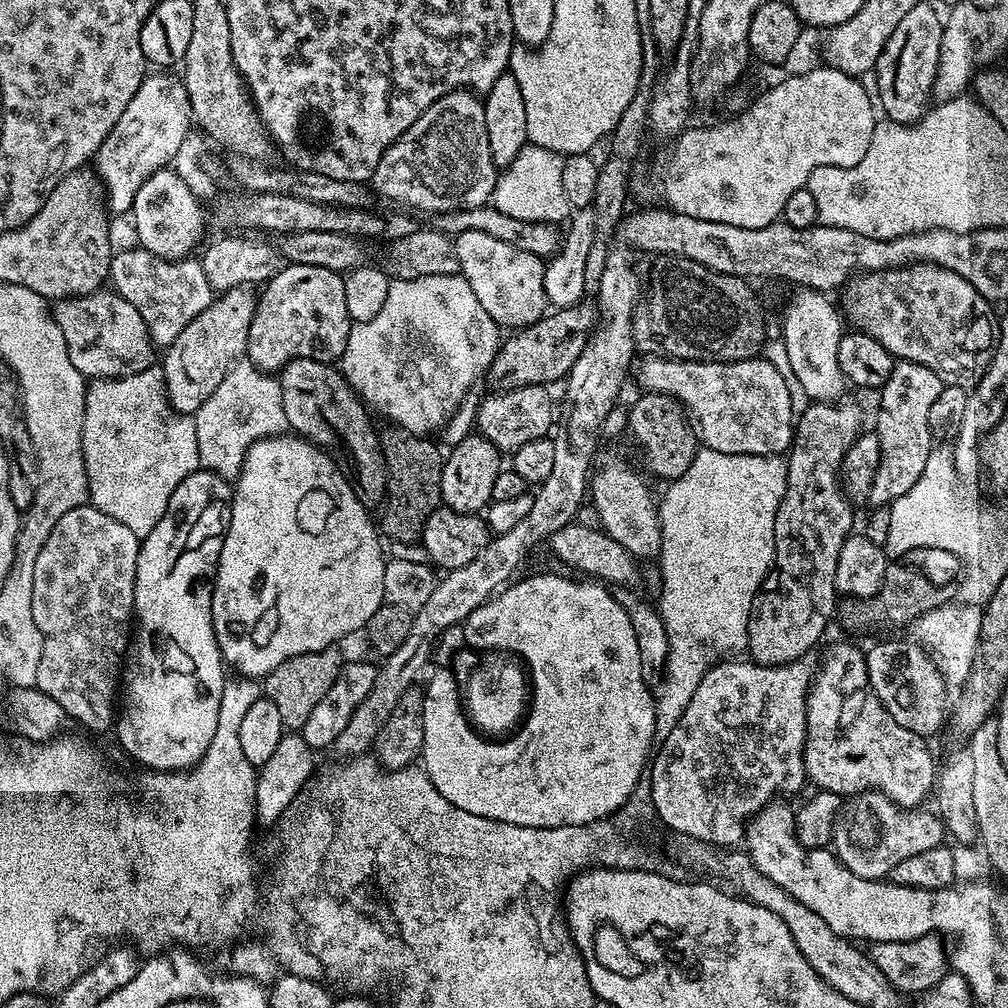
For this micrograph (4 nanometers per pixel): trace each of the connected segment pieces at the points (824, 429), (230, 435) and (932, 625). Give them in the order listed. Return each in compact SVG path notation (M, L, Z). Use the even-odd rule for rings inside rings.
M845 402L833 403L809 403L803 411L799 413L798 419L794 424L794 435L792 438L792 446L787 453L786 461L788 466L788 481L786 482L785 496L778 506L778 514L774 518L774 538L776 539L776 559L774 567L764 578L762 591L757 595L756 601L752 604L752 616L748 620L748 638L746 641L746 652L749 652L751 659L757 664L763 664L765 668L773 668L774 666L782 666L783 664L794 664L805 659L804 655L819 642L824 636L824 631L828 628L828 623L834 620L834 613L837 611L838 593L836 590L836 571L838 570L838 554L842 554L842 546L846 542L848 536L853 535L852 528L852 504L853 501L846 495L845 489L842 487L841 480L841 464L847 450L862 433L860 427L860 412L852 404L844 404Z
M246 358L238 359L228 368L210 398L194 413L192 421L201 467L224 480L235 481L249 446L287 431L280 381L260 372Z
M947 602L939 608L922 613L911 622L911 639L932 657L938 671L944 668L941 672L942 678L948 676L948 679L944 681L945 685L952 680L952 676L960 676L960 680L965 684L970 678L973 668L977 667L983 617L981 605ZM960 668L964 668L964 672L960 672Z

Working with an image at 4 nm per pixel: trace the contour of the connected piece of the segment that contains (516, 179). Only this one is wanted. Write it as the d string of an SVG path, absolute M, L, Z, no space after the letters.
M528 142L518 153L517 157L503 169L496 177L496 189L492 192L490 201L491 207L496 208L502 214L508 214L510 218L530 222L531 224L551 224L559 225L559 220L569 219L570 205L563 190L562 170L565 161L559 152L551 152L545 148L540 148L537 144Z

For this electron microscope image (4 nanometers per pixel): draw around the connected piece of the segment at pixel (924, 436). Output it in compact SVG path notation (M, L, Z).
M909 360L893 363L890 378L878 392L880 413L876 416L874 433L880 440L880 464L866 495L873 509L890 506L918 482L930 451L928 407L938 398L941 387L939 377L926 366L911 364Z

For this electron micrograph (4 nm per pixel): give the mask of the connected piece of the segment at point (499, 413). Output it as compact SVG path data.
M531 384L525 388L509 388L488 396L474 412L474 424L482 435L501 454L513 454L528 442L547 437L552 428L552 396L543 384Z

